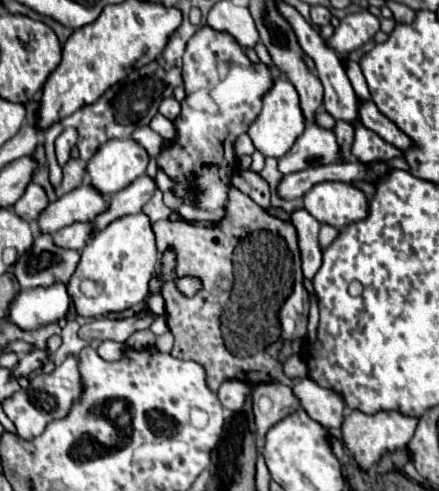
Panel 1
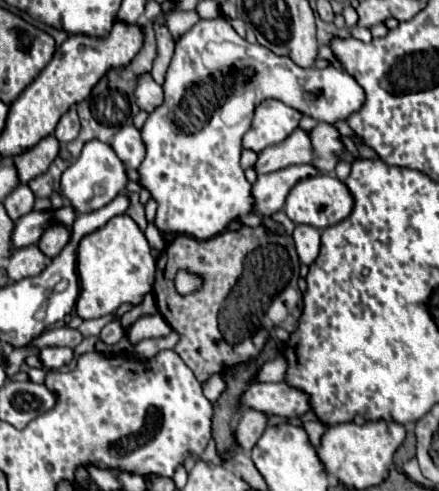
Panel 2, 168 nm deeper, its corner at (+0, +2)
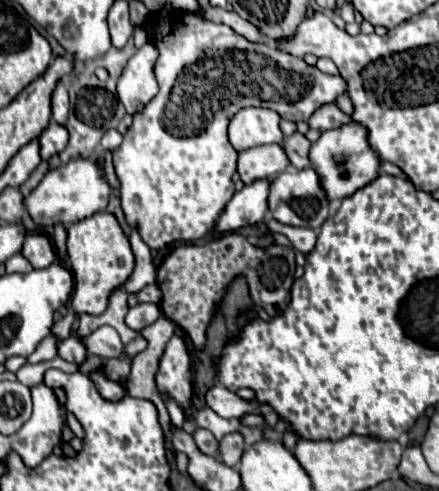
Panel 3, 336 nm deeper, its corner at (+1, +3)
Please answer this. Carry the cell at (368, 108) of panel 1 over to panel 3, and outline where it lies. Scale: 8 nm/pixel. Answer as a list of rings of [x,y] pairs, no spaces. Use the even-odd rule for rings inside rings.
[[[158,12],[148,36],[158,48],[154,72],[160,90],[142,108],[142,112],[136,112],[132,116],[132,126],[118,150],[112,152],[112,162],[120,182],[120,206],[128,226],[136,228],[140,238],[150,248],[160,250],[178,240],[202,240],[206,234],[212,232],[214,222],[232,198],[232,176],[236,172],[238,152],[228,140],[228,124],[240,108],[260,106],[270,108],[278,112],[280,118],[292,122],[308,120],[322,104],[336,102],[336,98],[346,92],[346,82],[340,76],[330,76],[320,72],[316,66],[308,66],[302,58],[294,58],[267,43],[250,42],[232,30],[214,38],[212,32],[206,30],[206,20],[202,14],[168,16],[164,12]],[[234,36],[236,46],[214,48],[214,42]]]

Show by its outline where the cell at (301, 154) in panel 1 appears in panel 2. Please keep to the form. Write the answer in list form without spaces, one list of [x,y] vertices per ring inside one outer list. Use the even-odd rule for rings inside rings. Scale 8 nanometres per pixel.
[[[295,129],[289,139],[285,139],[281,145],[267,147],[259,153],[259,159],[255,163],[257,173],[271,173],[285,169],[289,165],[309,163],[313,159],[313,143],[309,141],[309,133],[303,129]]]

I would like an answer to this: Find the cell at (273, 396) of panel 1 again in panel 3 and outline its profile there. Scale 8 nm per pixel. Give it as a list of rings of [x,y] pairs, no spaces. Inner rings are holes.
[[[228,434],[220,440],[218,450],[220,450],[220,460],[228,466],[234,466],[234,462],[238,464],[238,460],[242,458],[244,438],[240,434]]]

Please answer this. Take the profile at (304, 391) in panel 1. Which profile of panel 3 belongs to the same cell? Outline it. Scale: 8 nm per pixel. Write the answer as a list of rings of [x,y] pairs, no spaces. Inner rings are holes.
[[[214,384],[206,392],[206,404],[210,410],[214,410],[222,418],[242,418],[242,414],[254,412],[264,416],[264,420],[274,426],[278,422],[278,414],[268,406],[268,404],[258,404],[258,402],[246,402],[238,398],[234,392],[224,388],[222,384]]]

